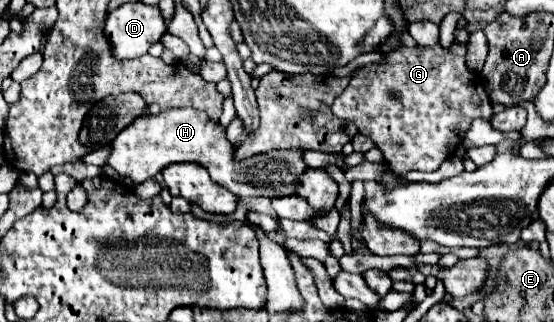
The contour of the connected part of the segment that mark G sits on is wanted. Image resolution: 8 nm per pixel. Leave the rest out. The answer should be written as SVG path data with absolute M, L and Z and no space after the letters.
M457 42L451 46L451 50L445 50L437 44L431 48L403 46L395 52L389 52L385 54L383 64L367 64L355 74L355 78L345 88L345 92L335 98L333 114L341 120L353 122L361 134L375 140L377 146L383 150L383 156L389 162L389 168L395 174L403 176L411 170L433 172L463 142L465 132L469 130L475 118L491 120L493 116L485 86L481 84L479 74L471 72L465 66L465 54L467 54L467 46L461 46Z

